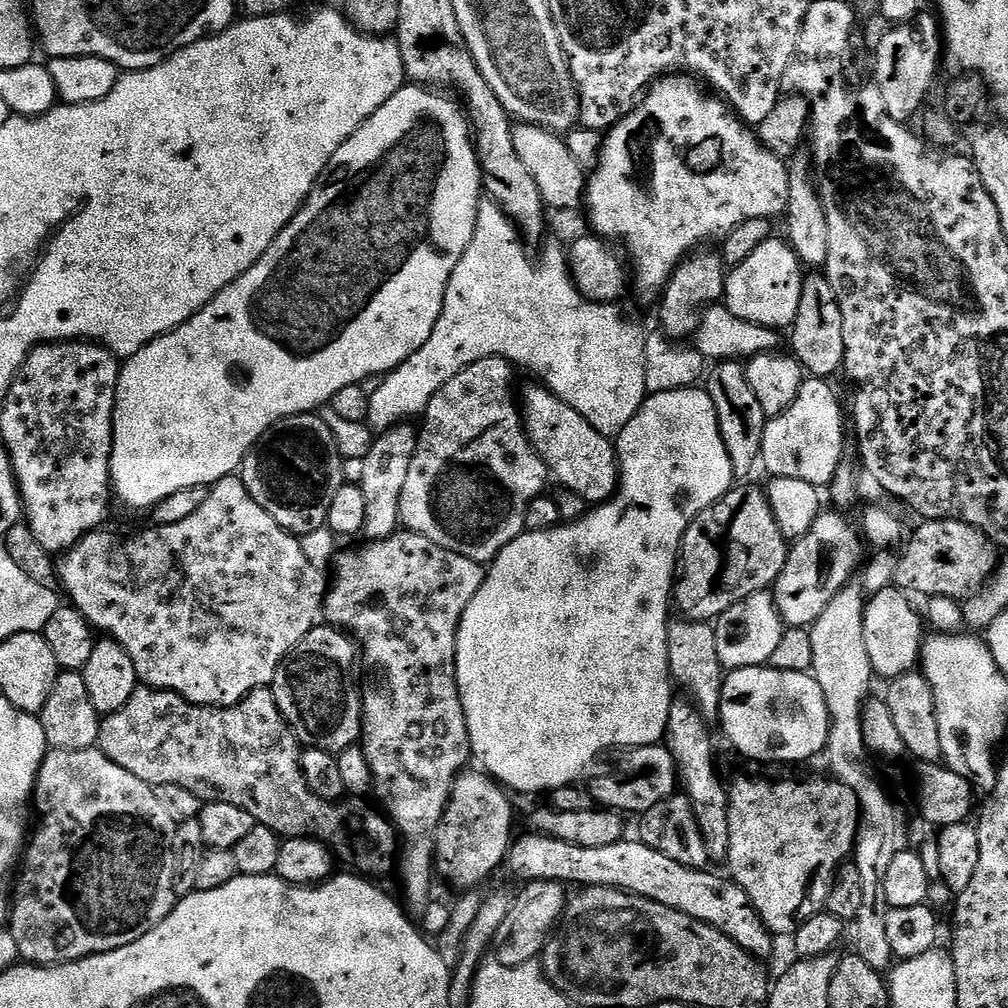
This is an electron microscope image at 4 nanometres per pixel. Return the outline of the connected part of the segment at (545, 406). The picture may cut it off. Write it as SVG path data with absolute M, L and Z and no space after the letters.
M535 383L522 392L522 415L536 453L543 458L549 473L560 479L563 489L580 495L592 506L611 500L620 483L620 466L613 441L594 430L574 406L566 406L566 402L543 383Z

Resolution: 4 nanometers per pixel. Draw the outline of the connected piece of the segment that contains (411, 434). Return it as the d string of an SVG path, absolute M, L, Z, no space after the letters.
M415 423L396 424L389 432L379 433L373 439L369 453L359 461L360 477L358 483L366 498L366 522L363 535L369 541L384 540L401 527L400 499L402 486L406 486L406 474L410 474L410 462L418 446L418 428Z

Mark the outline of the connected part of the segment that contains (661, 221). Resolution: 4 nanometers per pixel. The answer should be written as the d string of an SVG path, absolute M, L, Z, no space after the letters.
M688 74L665 76L657 79L632 111L627 112L617 124L607 129L603 137L600 158L586 180L586 209L588 208L588 220L592 223L591 231L606 240L623 245L627 259L634 269L634 288L637 288L644 296L652 296L655 292L657 295L663 293L668 280L674 274L676 267L684 261L685 256L707 245L704 244L707 240L719 241L747 220L772 220L777 218L776 216L783 217L788 210L788 170L789 165L781 157L775 156L761 142L759 135L745 124L721 97L705 90L699 79Z

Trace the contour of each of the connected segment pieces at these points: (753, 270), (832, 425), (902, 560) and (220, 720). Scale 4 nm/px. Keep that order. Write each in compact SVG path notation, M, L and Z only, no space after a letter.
M784 238L762 242L746 262L735 265L724 282L723 303L738 318L777 330L791 329L796 322L798 302L802 302L805 273L800 259Z
M808 378L805 379L802 390L798 390L798 398L794 398L794 402L790 405L787 410L782 414L771 417L765 423L764 426L764 437L762 438L762 450L760 455L762 457L762 468L765 468L768 471L767 475L769 477L781 476L782 478L802 478L802 482L810 482L817 486L828 486L831 485L831 482L834 477L836 477L836 472L840 469L842 461L845 459L844 456L844 420L846 424L846 412L840 409L840 400L836 397L836 392L831 388L829 381L824 378Z
M924 520L896 561L895 587L905 594L921 592L924 598L945 596L963 601L980 591L998 567L997 545L974 526L961 520Z
M137 686L134 694L130 694L130 702L126 702L126 706L122 706L122 710L118 710L114 714L101 719L98 747L102 754L106 754L106 758L110 758L110 762L118 762L118 766L122 766L122 770L130 770L130 774L134 774L134 778L142 778L142 782L153 786L161 784L186 786L186 790L190 790L190 794L198 794L198 798L207 803L230 802L230 806L242 806L242 810L246 810L246 814L250 814L256 819L259 827L274 830L276 835L281 838L318 840L320 843L328 845L339 859L341 856L346 863L353 864L357 868L353 869L365 877L377 878L376 876L388 876L391 872L393 875L394 869L397 867L398 833L396 826L379 807L376 807L377 809L371 808L370 805L364 804L368 802L361 802L356 798L345 798L339 802L323 800L312 793L300 765L302 745L293 734L292 728L286 722L284 715L278 710L276 693L271 687L254 690L246 698L242 698L242 702L238 702L229 708L203 708L201 704L190 703L186 698L179 696L177 692L167 692L161 688Z

